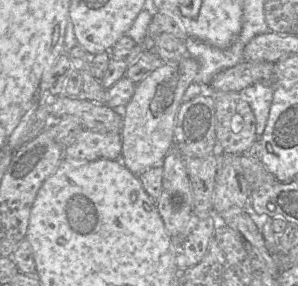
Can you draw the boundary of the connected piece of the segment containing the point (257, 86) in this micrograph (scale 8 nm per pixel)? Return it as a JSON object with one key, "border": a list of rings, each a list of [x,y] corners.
{"border":[[[255,83],[239,92],[250,105],[256,121],[256,140],[259,142],[269,116],[273,98],[273,87],[270,83]]]}

